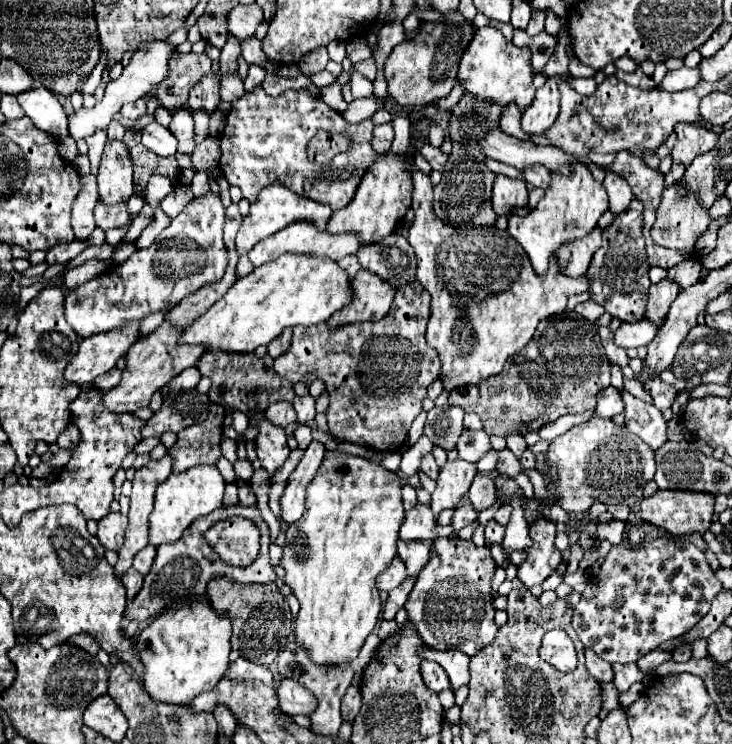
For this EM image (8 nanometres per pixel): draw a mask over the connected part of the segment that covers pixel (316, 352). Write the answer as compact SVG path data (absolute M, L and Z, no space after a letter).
M415 279L411 283L407 283L405 287L397 289L397 295L395 295L395 301L393 301L393 307L389 309L389 313L377 321L377 323L353 323L353 325L341 325L337 329L331 329L327 323L321 323L321 327L293 327L293 341L291 341L291 347L289 351L285 351L285 355L279 355L275 359L275 371L277 375L281 375L284 381L289 381L291 385L297 382L304 382L307 386L316 379L323 379L325 385L327 385L327 391L331 395L331 403L327 407L327 425L329 425L329 431L333 437L341 439L341 441L349 441L349 443L357 443L357 445L363 445L363 447L373 447L377 451L399 451L405 441L407 441L407 433L409 433L409 427L413 423L413 419L421 413L421 401L425 399L427 395L427 387L431 385L431 381L439 375L439 369L441 369L441 361L437 359L437 351L433 351L427 343L425 343L425 329L427 329L427 319L429 319L429 293L421 287L421 283Z

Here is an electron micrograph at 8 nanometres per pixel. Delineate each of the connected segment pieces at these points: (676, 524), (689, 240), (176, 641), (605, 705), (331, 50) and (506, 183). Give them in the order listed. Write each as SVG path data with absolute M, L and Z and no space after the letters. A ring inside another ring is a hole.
M659 489L651 497L643 499L639 505L639 517L647 523L653 523L657 527L663 527L671 535L687 535L693 531L705 533L711 527L713 521L713 495L693 495L693 491L665 491Z
M681 179L675 181L669 189L663 191L663 201L657 209L657 221L651 227L651 237L657 245L670 248L681 249L681 251L691 251L697 237L709 227L711 217L709 217L709 209L705 209L699 203L699 195L693 191L685 191Z
M193 603L167 611L151 621L139 637L137 651L145 665L143 685L153 701L189 705L199 693L211 691L229 667L231 623L219 617L209 603Z
M601 683L601 709L603 711L613 711L619 707L619 691L613 687L613 683Z
M332 41L326 48L330 59L337 63L341 63L346 57L345 42L343 41Z
M497 175L493 183L493 211L497 215L507 215L513 207L527 205L527 185L523 179L511 179Z

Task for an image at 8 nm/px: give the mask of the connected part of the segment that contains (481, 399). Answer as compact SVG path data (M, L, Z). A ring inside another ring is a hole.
M563 311L561 315L551 315L543 319L537 327L537 335L517 353L501 375L489 377L481 383L453 389L449 393L449 405L459 405L465 411L473 411L481 417L483 429L489 435L507 437L511 433L529 433L541 429L541 425L555 421L567 413L581 413L597 405L597 393L609 387L609 359L601 345L595 325L587 319L581 319L575 311Z

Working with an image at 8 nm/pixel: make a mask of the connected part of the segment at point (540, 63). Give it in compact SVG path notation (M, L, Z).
M515 29L513 33L513 43L517 47L529 46L532 51L531 65L535 72L541 72L547 61L550 59L557 45L557 34L547 34L542 31L535 37L527 37L525 29Z

